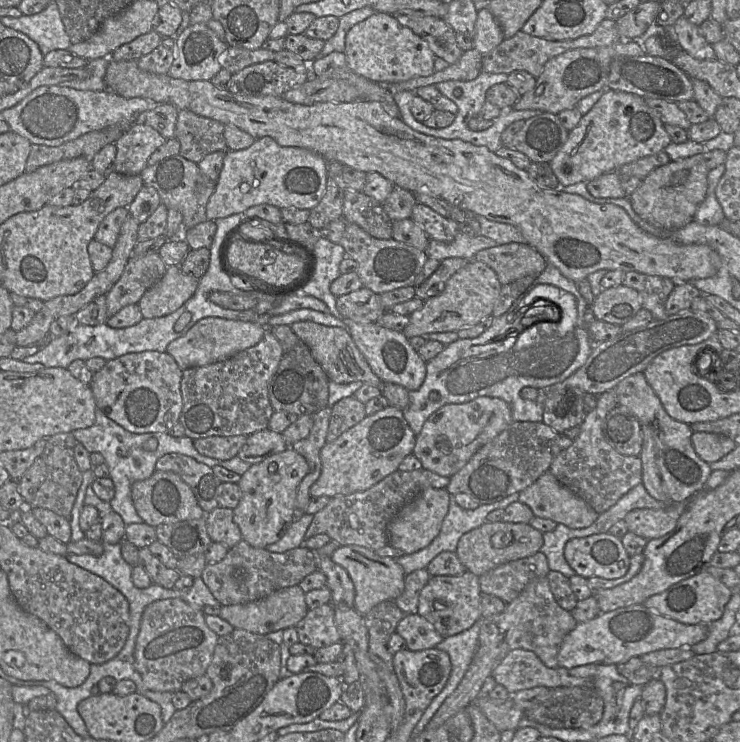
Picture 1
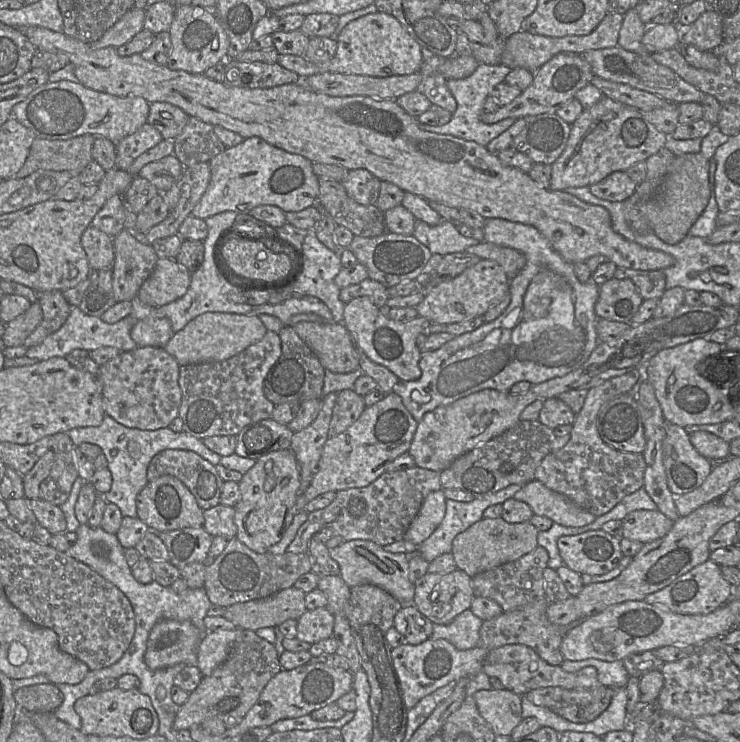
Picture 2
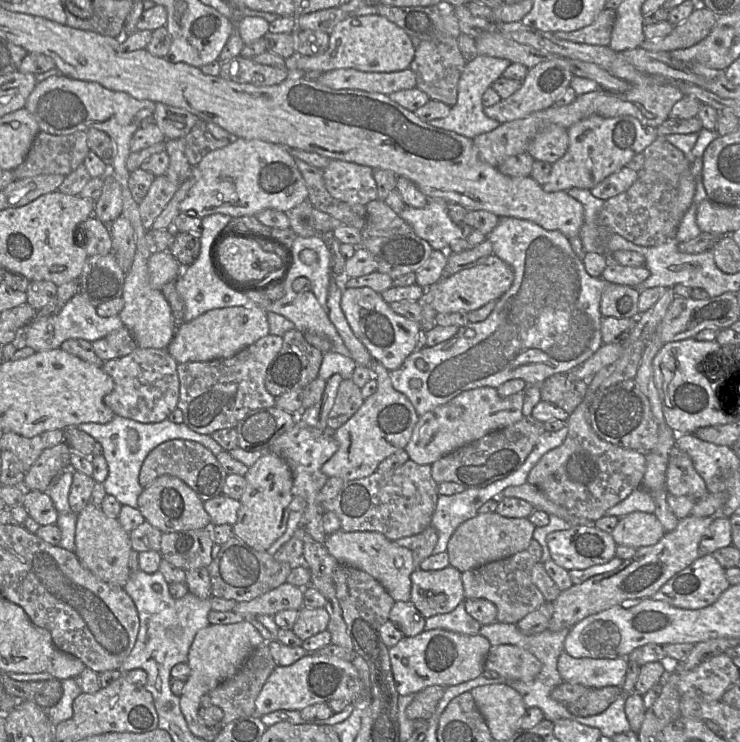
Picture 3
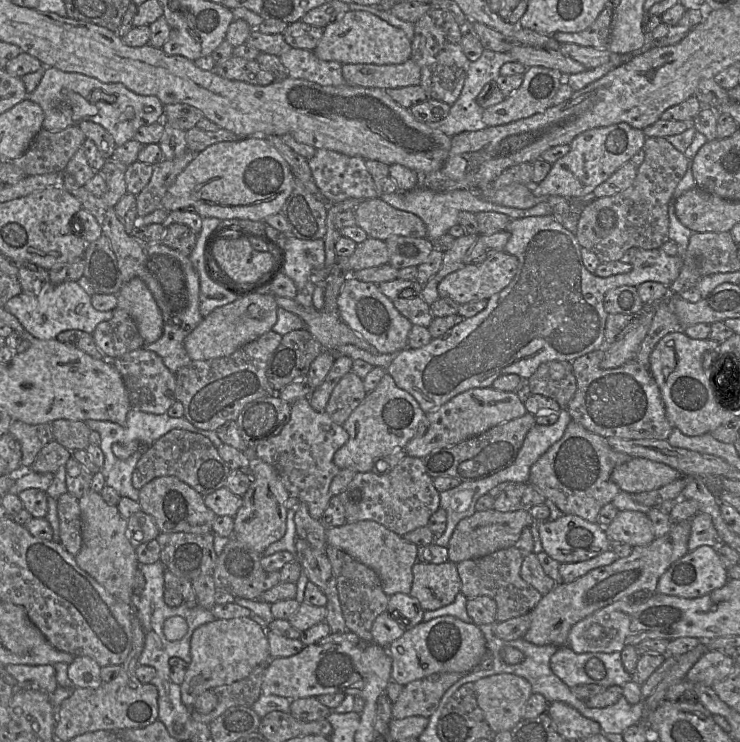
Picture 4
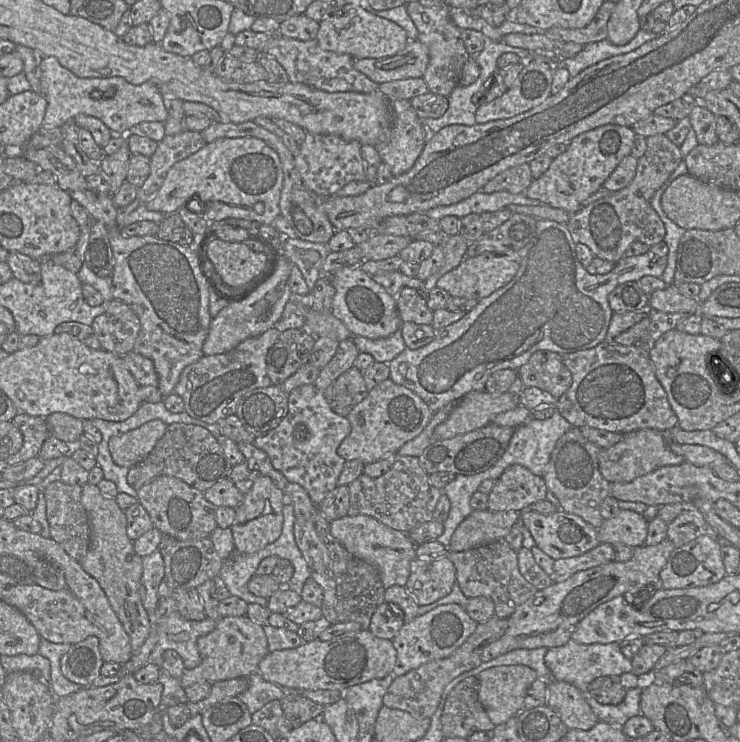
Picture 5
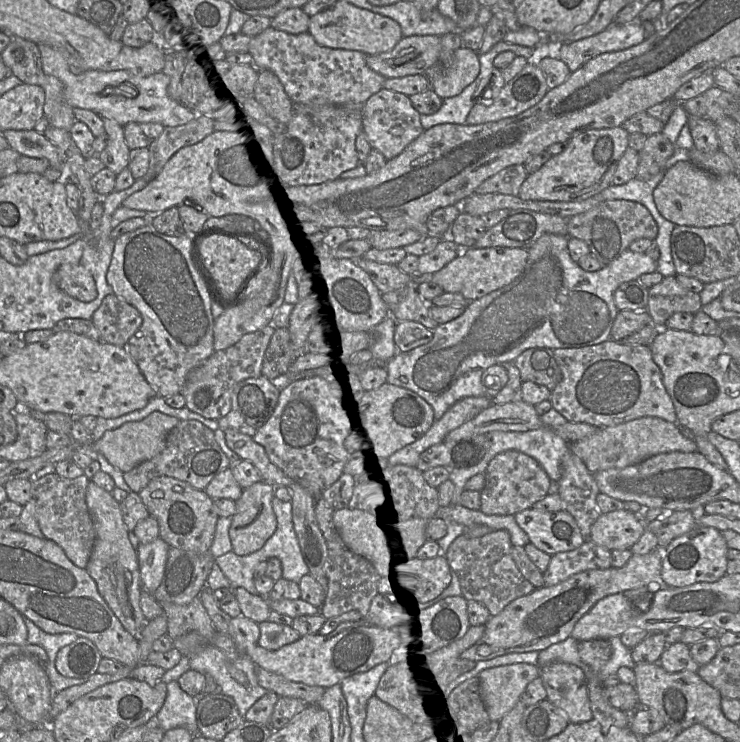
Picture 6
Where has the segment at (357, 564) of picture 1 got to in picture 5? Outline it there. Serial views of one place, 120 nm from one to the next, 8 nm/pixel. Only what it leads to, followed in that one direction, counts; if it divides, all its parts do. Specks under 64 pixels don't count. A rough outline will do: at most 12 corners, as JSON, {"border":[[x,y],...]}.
{"border":[[361,514],[331,521],[349,553],[376,568],[385,589],[405,587],[417,545]]}

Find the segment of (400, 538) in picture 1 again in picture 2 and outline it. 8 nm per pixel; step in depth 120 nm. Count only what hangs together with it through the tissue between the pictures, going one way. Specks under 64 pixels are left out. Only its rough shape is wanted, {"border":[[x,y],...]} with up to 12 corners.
{"border":[[444,489],[429,493],[403,540],[420,545],[446,512]]}

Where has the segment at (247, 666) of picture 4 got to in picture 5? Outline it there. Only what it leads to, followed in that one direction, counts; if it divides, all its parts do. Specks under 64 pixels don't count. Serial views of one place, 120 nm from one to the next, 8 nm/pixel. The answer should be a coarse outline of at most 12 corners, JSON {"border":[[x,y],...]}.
{"border":[[222,617],[197,639],[183,689],[248,677],[268,654],[261,624]]}

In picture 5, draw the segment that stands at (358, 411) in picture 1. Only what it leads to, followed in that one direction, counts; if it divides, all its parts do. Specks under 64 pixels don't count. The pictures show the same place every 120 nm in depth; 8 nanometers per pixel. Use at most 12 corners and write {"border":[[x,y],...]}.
{"border":[[353,366],[325,389],[335,413],[347,417],[368,395],[363,372]]}

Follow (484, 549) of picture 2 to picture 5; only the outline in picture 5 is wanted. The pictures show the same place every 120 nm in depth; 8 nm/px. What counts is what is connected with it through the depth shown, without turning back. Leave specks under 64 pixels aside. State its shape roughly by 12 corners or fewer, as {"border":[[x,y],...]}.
{"border":[[474,510],[456,528],[448,551],[501,539],[517,511]]}

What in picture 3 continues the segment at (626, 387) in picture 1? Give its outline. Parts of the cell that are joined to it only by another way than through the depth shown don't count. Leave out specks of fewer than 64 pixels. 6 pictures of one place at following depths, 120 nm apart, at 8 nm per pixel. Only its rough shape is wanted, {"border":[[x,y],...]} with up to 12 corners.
{"border":[[673,447],[667,491],[701,498],[708,494],[690,456]]}

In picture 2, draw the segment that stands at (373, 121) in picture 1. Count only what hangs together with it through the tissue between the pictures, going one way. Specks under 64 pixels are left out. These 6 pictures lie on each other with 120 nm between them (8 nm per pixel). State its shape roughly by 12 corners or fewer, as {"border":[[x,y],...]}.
{"border":[[47,28],[85,87],[536,228],[571,264],[674,257],[395,100],[249,89]]}

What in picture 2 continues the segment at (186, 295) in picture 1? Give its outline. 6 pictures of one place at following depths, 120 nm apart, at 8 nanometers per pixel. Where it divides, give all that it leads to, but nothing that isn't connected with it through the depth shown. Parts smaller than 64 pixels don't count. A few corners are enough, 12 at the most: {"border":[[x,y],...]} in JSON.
{"border":[[161,258],[137,297],[161,307],[181,298],[191,273]]}

